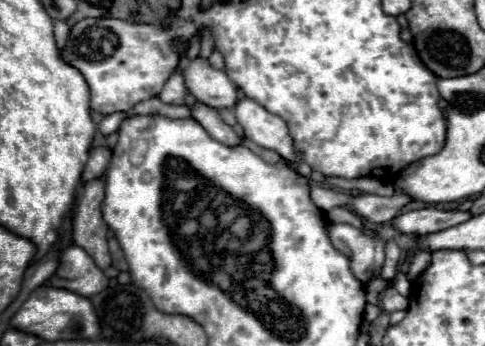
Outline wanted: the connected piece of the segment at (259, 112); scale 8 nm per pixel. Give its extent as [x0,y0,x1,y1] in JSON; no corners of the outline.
[235,98,301,160]

